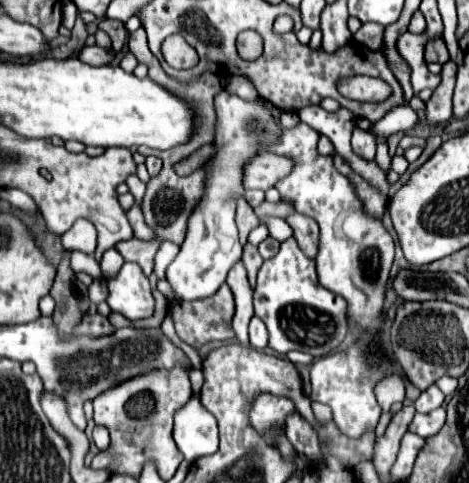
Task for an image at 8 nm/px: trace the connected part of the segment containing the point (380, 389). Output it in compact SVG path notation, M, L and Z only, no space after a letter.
M395 372L387 378L383 378L377 386L375 386L375 396L377 396L377 402L379 406L387 412L393 404L397 402L403 402L405 398L405 384L403 384L403 378Z

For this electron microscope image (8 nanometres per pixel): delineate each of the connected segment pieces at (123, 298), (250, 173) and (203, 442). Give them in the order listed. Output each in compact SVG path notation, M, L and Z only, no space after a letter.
M127 262L115 278L109 280L107 304L113 312L123 314L129 320L149 318L155 308L151 286L139 264Z
M261 152L245 166L243 184L245 188L259 188L265 192L287 176L287 172L291 172L291 160L285 160L285 156L275 156L273 152Z
M193 394L193 398L175 412L173 440L187 462L215 454L219 448L217 420L203 408L199 396Z

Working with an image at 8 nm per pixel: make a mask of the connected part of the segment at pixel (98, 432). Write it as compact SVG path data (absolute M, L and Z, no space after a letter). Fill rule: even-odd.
M96 425L93 429L92 438L100 451L106 450L110 445L110 435L104 426Z

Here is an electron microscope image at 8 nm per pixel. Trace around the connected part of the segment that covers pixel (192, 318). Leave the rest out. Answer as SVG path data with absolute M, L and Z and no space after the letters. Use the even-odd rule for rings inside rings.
M223 284L215 292L215 296L209 296L207 300L185 302L185 300L173 298L173 302L169 304L169 316L173 318L177 336L193 348L199 348L199 346L203 346L205 342L211 342L211 340L233 340L235 338L235 332L231 328L233 314L235 314L235 300L233 300L227 284Z

